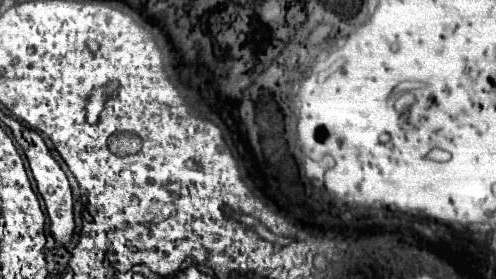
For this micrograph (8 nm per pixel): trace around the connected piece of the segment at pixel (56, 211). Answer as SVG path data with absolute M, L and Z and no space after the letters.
M30 130L30 138L16 138L16 142L22 146L26 158L28 158L28 164L30 164L30 170L34 174L34 180L38 184L38 192L42 194L44 202L46 202L46 210L48 210L48 216L52 220L50 224L50 230L52 230L52 236L56 238L56 242L60 244L66 244L72 234L74 234L74 214L72 214L72 190L70 190L70 184L68 184L68 178L64 174L64 170L60 168L60 164L54 160L54 156L50 154L46 142L42 140L42 136L36 132L36 130Z

